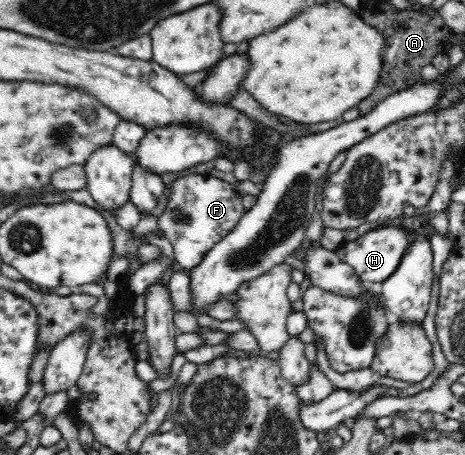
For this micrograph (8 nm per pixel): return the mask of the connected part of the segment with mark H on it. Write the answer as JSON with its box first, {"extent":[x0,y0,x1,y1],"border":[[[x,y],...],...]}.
{"extent":[336,223,418,283],"border":[[[400,223],[397,227],[382,226],[364,233],[362,237],[355,241],[342,245],[336,252],[342,260],[352,266],[360,281],[382,283],[398,269],[402,258],[404,258],[406,251],[408,251],[408,247],[418,239],[418,235],[415,231],[404,229]]]}

